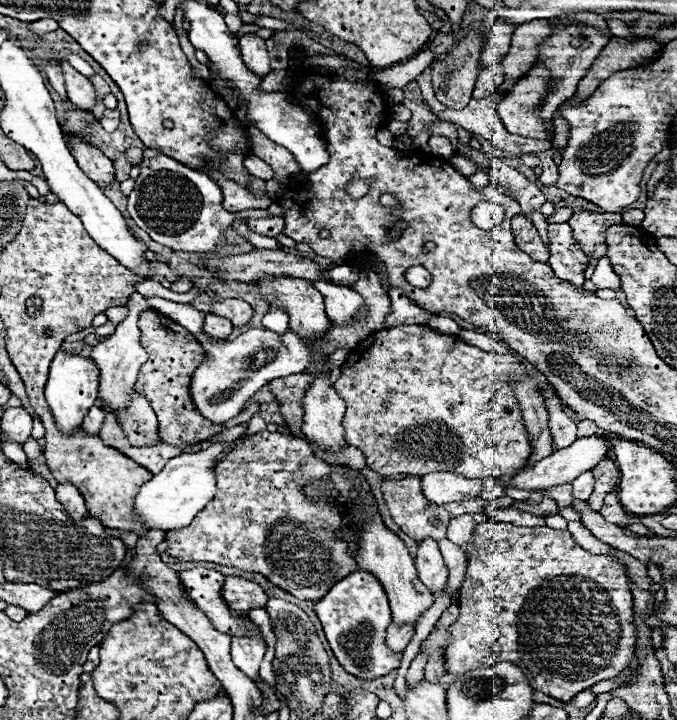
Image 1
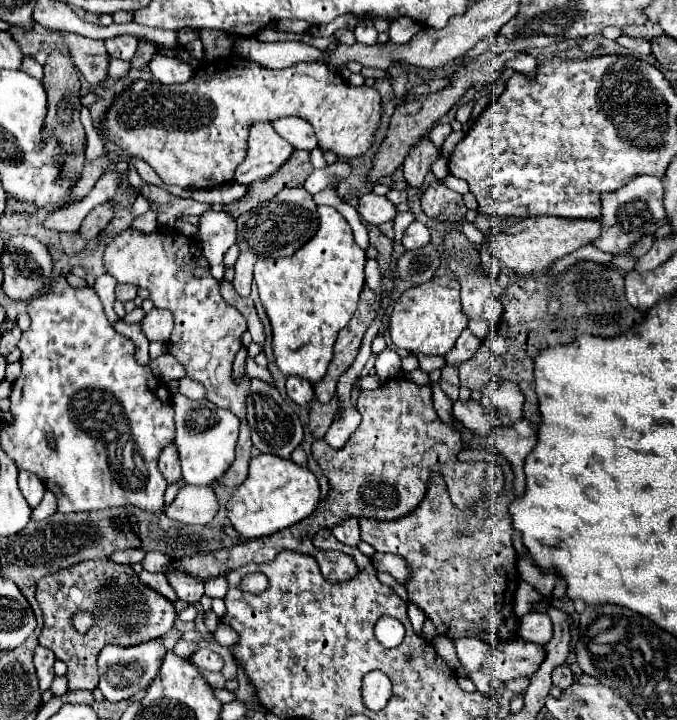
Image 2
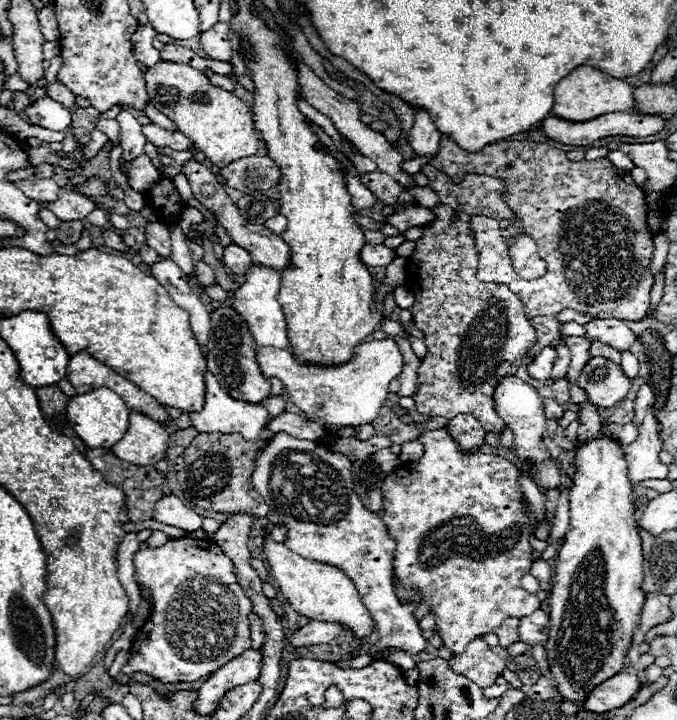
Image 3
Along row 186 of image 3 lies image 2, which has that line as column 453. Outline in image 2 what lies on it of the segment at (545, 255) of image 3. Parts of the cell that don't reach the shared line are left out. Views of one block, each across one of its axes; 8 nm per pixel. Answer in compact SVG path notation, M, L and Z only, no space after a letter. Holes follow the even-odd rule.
M466 448L458 456L462 462L472 462L472 460L490 460L496 462L506 478L504 492L486 500L484 504L478 504L474 510L464 512L456 508L450 502L446 484L440 474L432 476L432 482L428 486L426 498L422 504L408 516L392 522L376 522L370 518L360 518L360 532L362 540L374 546L378 552L392 552L400 554L402 558L408 560L408 564L414 570L414 576L406 584L408 590L408 600L414 602L418 608L424 610L424 614L434 622L436 632L446 638L478 638L486 642L486 636L494 636L494 644L508 642L518 636L518 616L514 614L512 608L512 596L518 588L520 574L516 570L516 550L512 546L512 518L508 512L508 506L514 500L514 472L508 460L500 456L498 452L492 452L488 448Z

